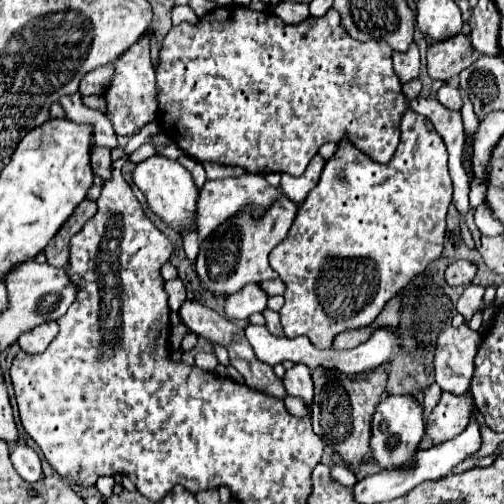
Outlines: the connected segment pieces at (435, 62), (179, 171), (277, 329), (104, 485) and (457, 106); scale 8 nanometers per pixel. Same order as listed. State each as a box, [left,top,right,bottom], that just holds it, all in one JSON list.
[[427,34,477,80],[133,156,199,236],[263,308,283,336],[95,476,115,498],[437,84,463,110]]

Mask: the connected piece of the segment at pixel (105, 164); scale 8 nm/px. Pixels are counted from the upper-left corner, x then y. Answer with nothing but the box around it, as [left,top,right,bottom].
[91,146,111,178]

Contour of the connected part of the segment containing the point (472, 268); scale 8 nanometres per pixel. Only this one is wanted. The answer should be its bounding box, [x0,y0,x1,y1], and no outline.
[445,260,477,286]

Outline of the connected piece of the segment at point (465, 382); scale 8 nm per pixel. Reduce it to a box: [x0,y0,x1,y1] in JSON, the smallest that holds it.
[435,324,481,394]

